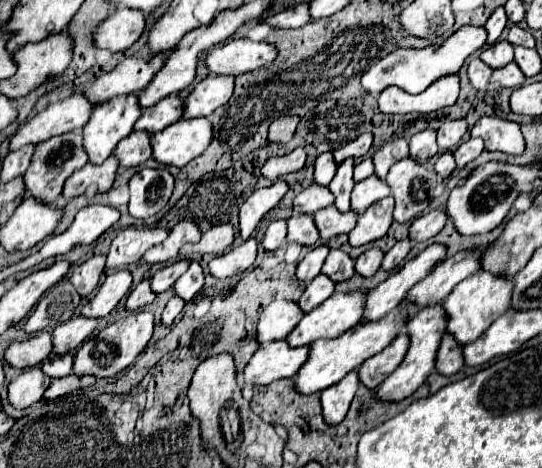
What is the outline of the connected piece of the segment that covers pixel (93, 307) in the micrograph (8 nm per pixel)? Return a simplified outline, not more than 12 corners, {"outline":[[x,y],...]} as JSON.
{"outline":[[127,269],[107,275],[81,315],[109,315],[129,289]]}

